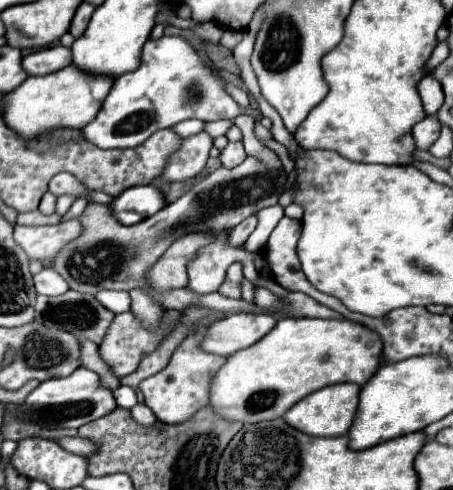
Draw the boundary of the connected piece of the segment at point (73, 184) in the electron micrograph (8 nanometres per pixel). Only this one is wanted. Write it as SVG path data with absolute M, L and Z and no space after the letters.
M59 174L59 176L53 176L51 178L51 186L49 186L49 192L53 192L55 196L61 196L61 194L75 194L77 198L83 196L87 198L89 190L71 174Z

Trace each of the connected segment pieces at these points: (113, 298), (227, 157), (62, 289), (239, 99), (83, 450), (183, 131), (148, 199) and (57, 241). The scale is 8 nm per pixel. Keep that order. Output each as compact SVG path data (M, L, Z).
M101 290L99 294L95 294L95 298L99 302L103 302L103 306L115 314L127 312L131 308L131 297L129 292L115 292L115 290Z
M229 142L225 146L225 150L221 150L221 156L219 158L221 158L221 162L223 162L225 168L239 166L247 158L247 154L243 150L243 142Z
M45 268L39 274L35 274L33 282L35 282L37 294L43 294L43 296L59 296L69 290L67 282L51 268Z
M223 80L225 83L225 88L227 92L233 97L233 99L243 108L246 108L250 105L251 100L246 91L241 88L235 87L231 83Z
M59 438L57 440L61 448L65 448L71 454L79 454L79 456L93 456L99 452L99 446L93 440L83 440L83 438Z
M189 119L175 125L172 130L185 138L204 130L204 122L198 119Z
M147 184L147 186L135 186L127 188L119 196L111 200L113 214L123 224L137 224L143 218L149 218L151 214L159 212L165 206L165 200L161 196L161 190Z
M63 220L55 226L15 226L15 242L27 252L29 258L49 260L67 242L77 238L81 232L79 220Z

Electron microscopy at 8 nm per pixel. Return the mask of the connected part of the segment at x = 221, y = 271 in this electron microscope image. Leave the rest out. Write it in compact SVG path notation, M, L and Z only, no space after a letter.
M229 230L221 232L213 242L203 246L195 256L187 262L187 274L189 274L189 288L197 294L215 292L221 282L225 280L225 272L231 262L243 262L245 276L253 284L259 280L259 272L253 268L253 254L249 252L237 252L237 248L231 248L227 238Z

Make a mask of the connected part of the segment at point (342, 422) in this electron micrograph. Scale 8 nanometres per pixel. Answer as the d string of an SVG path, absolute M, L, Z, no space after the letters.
M333 384L333 386L325 386L309 396L305 396L303 400L299 400L295 406L291 406L283 414L283 420L289 426L295 426L295 430L311 434L311 436L345 436L353 422L357 402L359 402L357 384Z

